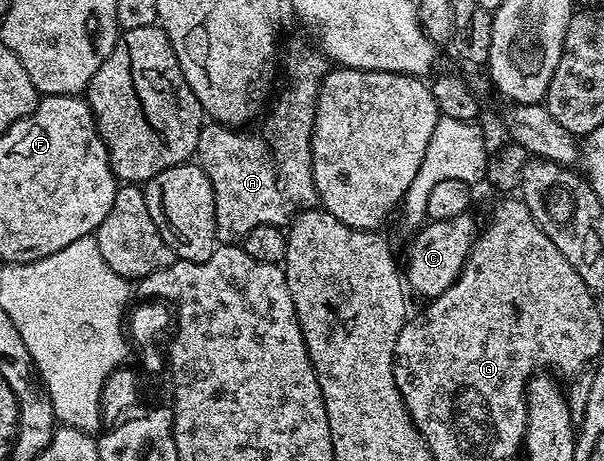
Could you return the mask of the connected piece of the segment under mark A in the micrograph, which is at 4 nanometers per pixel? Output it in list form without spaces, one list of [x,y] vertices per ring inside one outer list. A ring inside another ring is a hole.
[[[293,45],[289,49],[289,54],[284,54],[283,57],[283,77],[286,77],[285,90],[281,94],[276,94],[275,100],[272,102],[271,108],[268,110],[267,116],[264,118],[265,129],[273,136],[273,153],[281,160],[281,181],[277,178],[277,165],[273,162],[273,157],[269,154],[269,149],[265,146],[265,141],[261,137],[256,137],[253,133],[245,133],[249,131],[242,131],[237,127],[230,127],[227,125],[218,125],[216,123],[202,124],[201,134],[199,135],[199,143],[197,144],[197,151],[195,154],[196,164],[201,166],[202,171],[207,175],[207,179],[211,179],[211,187],[215,195],[215,223],[217,224],[217,239],[221,243],[241,243],[244,242],[245,236],[251,231],[255,231],[255,227],[260,225],[276,225],[278,227],[285,227],[292,222],[293,218],[297,216],[298,212],[303,209],[314,208],[318,204],[317,188],[315,187],[315,179],[313,178],[313,156],[311,155],[311,139],[313,138],[313,124],[315,123],[315,111],[317,110],[317,96],[319,95],[319,87],[323,83],[326,73],[329,72],[331,65],[324,53],[320,49],[309,45]]]

